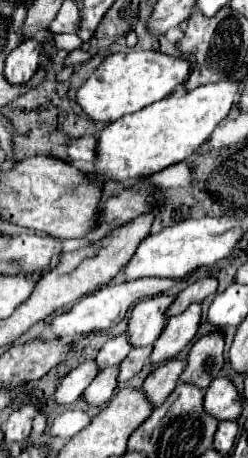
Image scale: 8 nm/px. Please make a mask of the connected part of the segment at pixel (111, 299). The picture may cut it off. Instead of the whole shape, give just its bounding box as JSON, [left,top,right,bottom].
[50,278,184,338]

